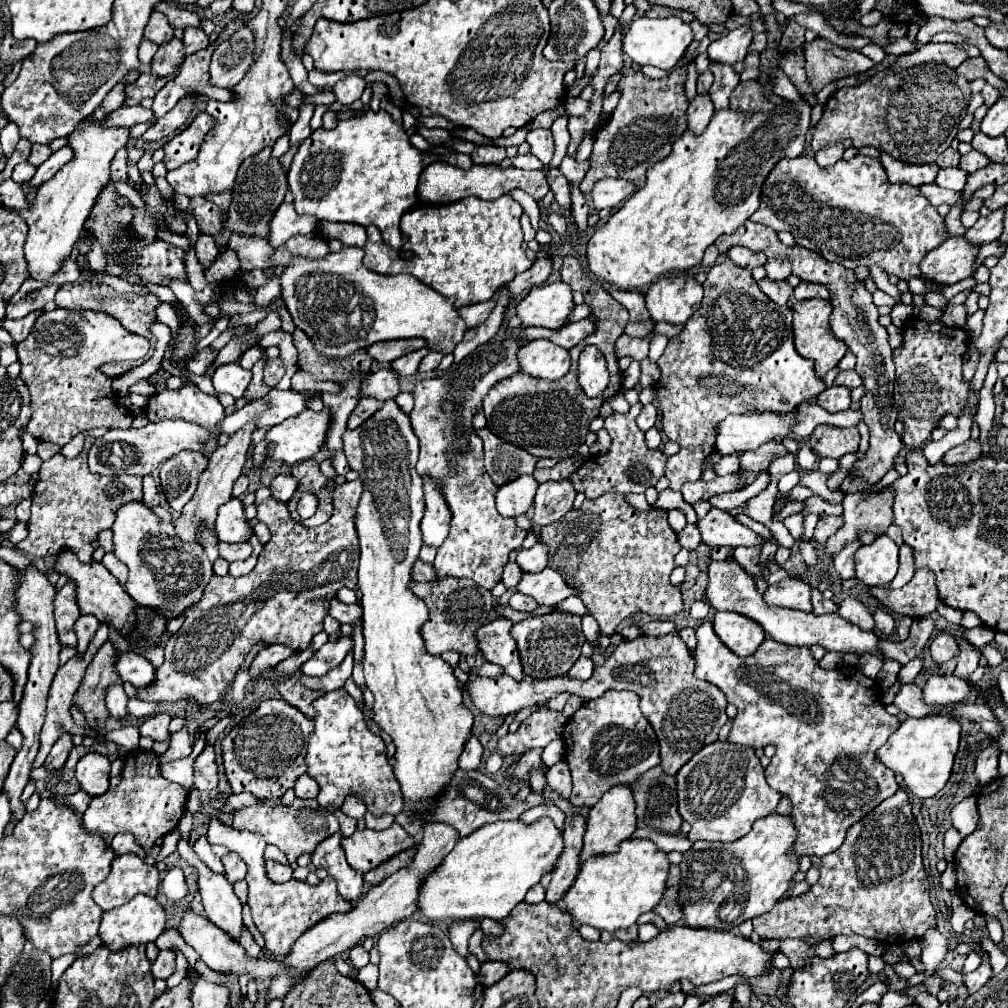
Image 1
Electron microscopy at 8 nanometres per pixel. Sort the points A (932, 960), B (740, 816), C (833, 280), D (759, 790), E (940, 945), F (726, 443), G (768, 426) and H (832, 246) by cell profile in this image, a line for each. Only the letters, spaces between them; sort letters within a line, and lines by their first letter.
A E
B D
C
F G
H

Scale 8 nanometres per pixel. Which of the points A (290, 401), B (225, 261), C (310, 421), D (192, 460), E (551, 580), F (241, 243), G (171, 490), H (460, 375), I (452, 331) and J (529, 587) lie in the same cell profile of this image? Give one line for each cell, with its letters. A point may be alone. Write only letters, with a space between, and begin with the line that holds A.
A
B
C
D G
E J
F
H
I

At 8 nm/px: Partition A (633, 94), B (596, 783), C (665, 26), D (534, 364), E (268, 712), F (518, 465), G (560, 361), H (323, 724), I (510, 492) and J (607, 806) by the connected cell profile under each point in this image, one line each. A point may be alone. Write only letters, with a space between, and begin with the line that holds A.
A
B
C
D G
E
F
H
I
J

